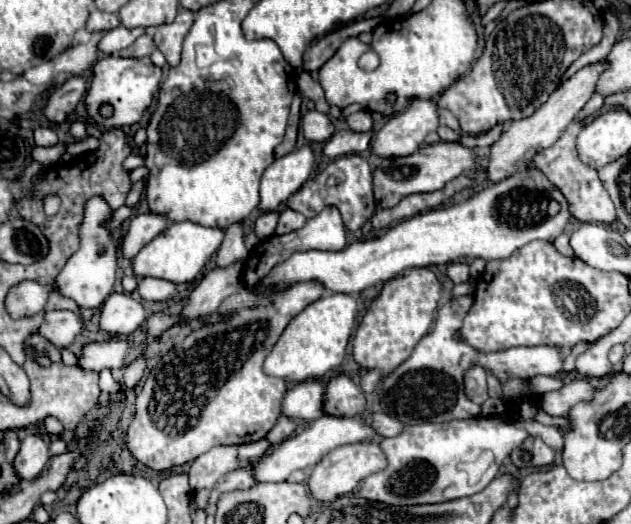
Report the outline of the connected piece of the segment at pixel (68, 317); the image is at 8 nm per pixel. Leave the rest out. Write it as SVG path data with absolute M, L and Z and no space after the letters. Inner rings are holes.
M48 311L44 317L44 323L38 329L38 335L48 339L52 345L62 349L64 345L70 345L74 337L80 333L82 321L70 313L70 311Z

